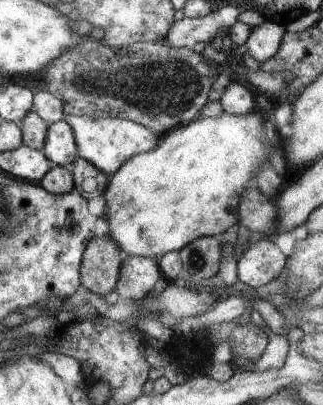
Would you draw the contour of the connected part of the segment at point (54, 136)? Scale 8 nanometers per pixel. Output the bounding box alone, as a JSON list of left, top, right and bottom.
[42,119,77,167]

